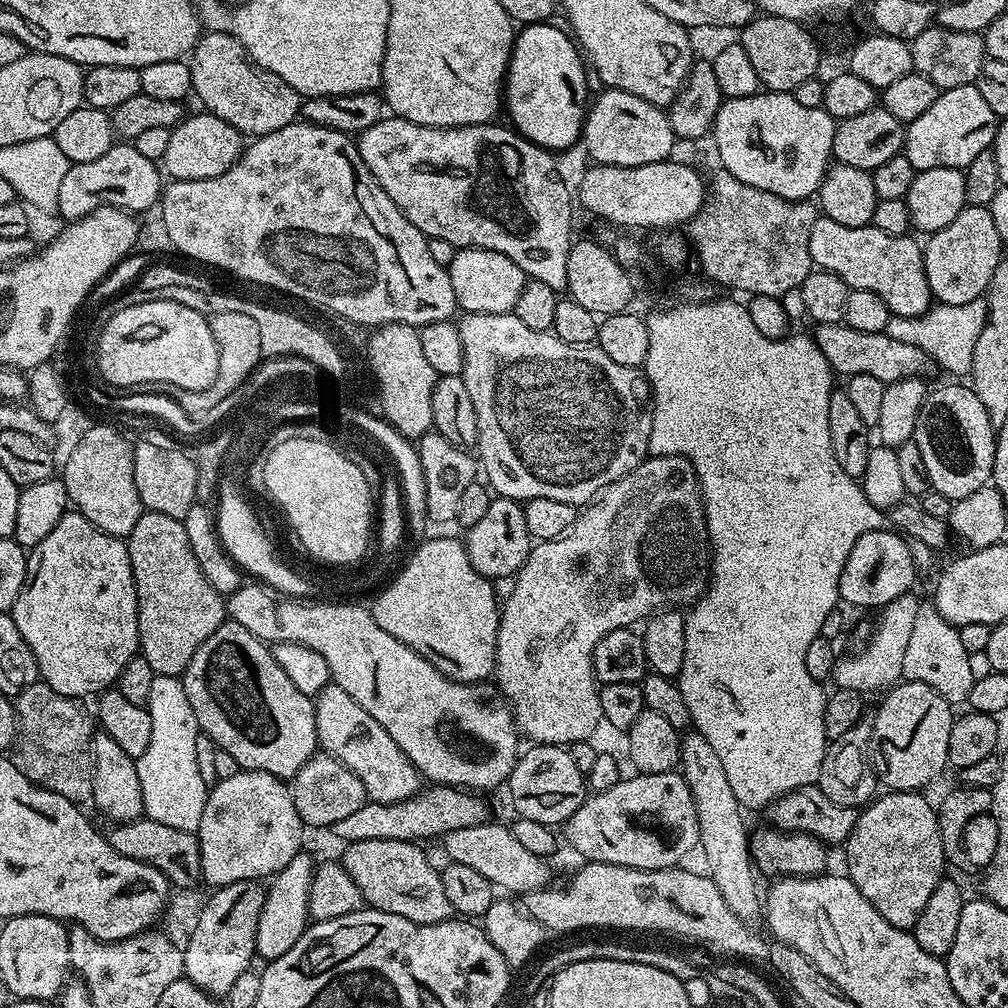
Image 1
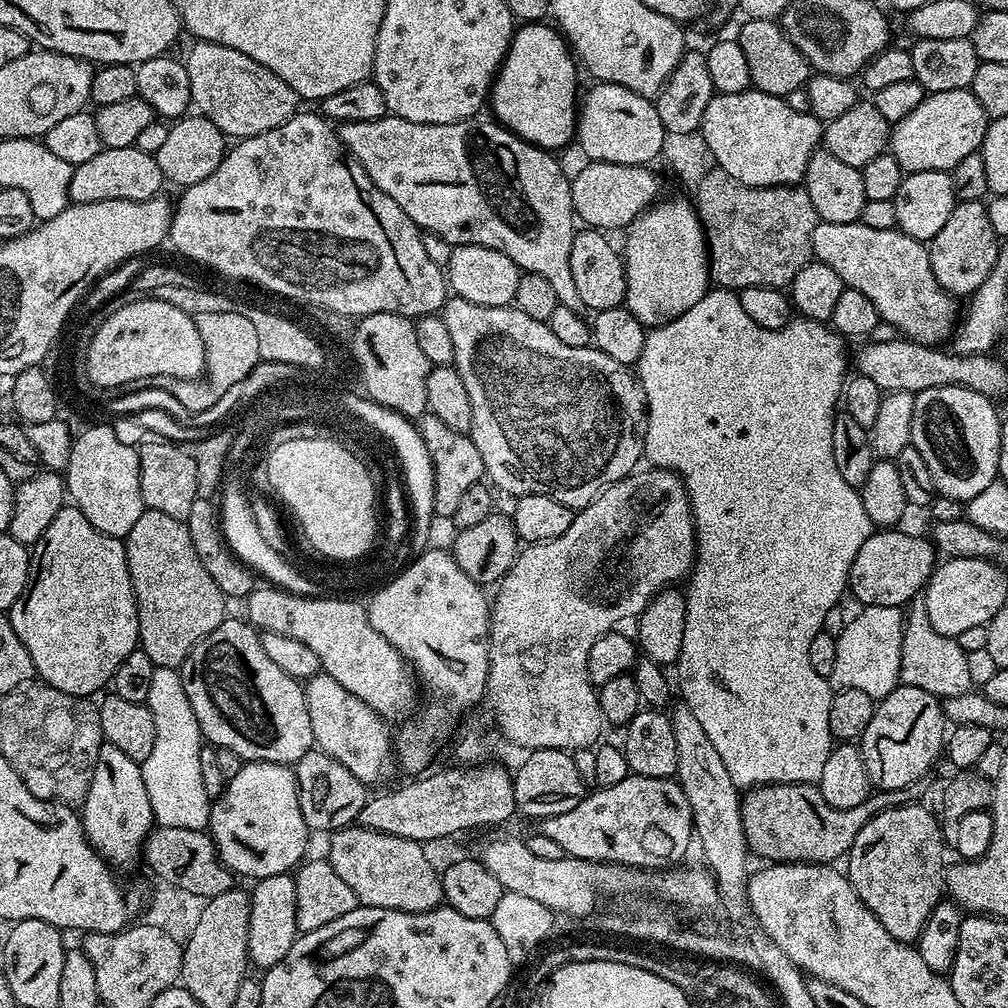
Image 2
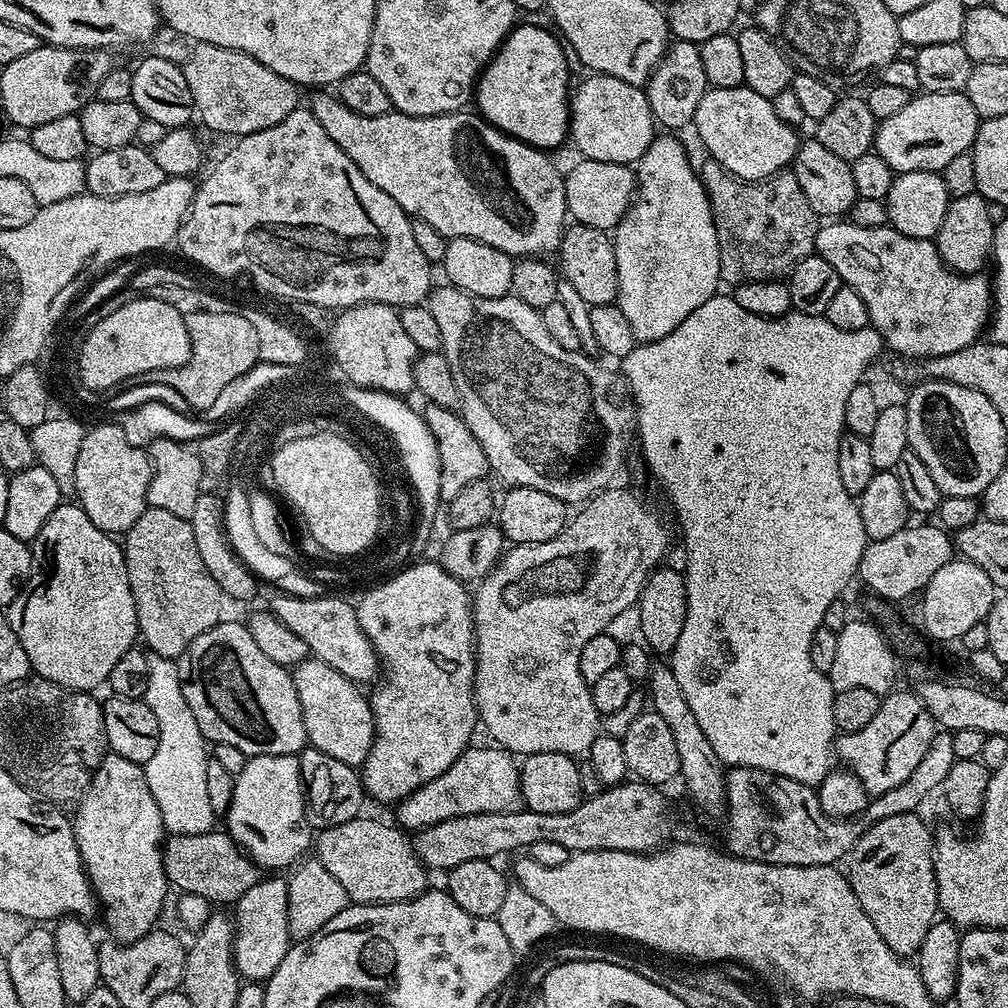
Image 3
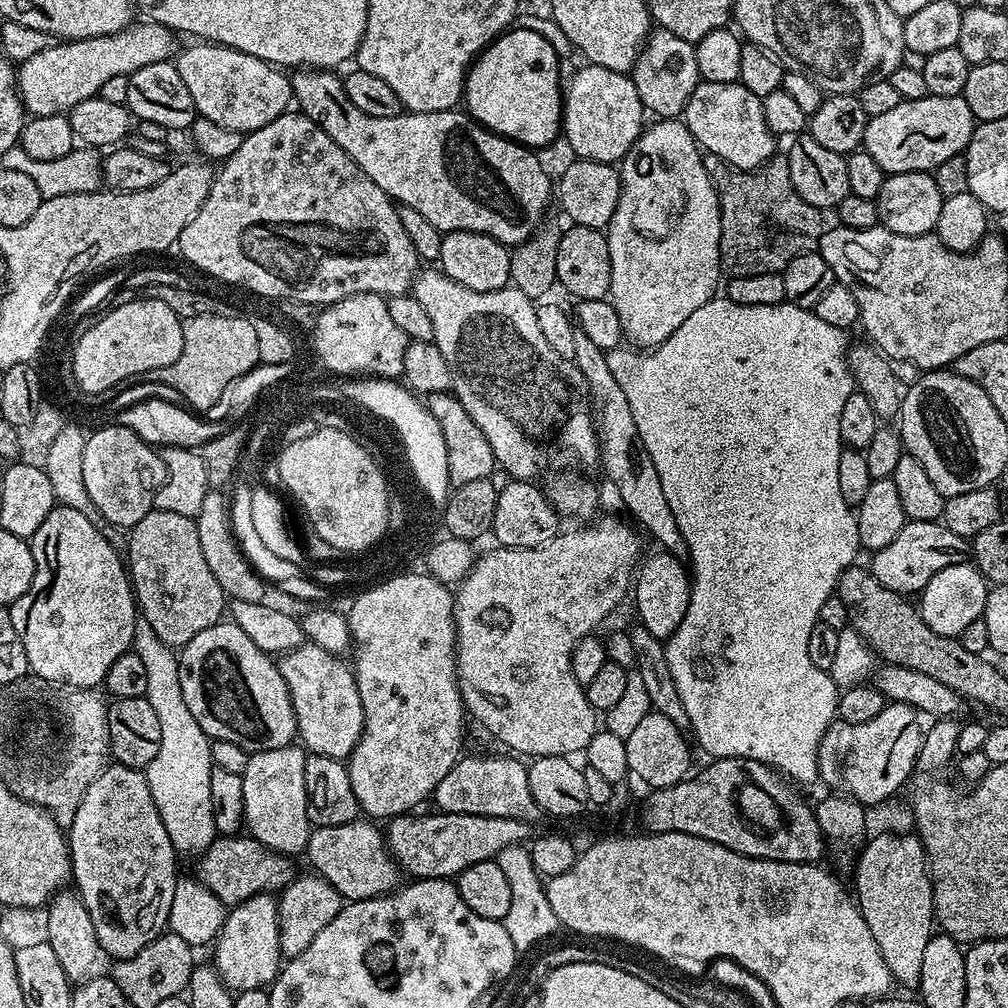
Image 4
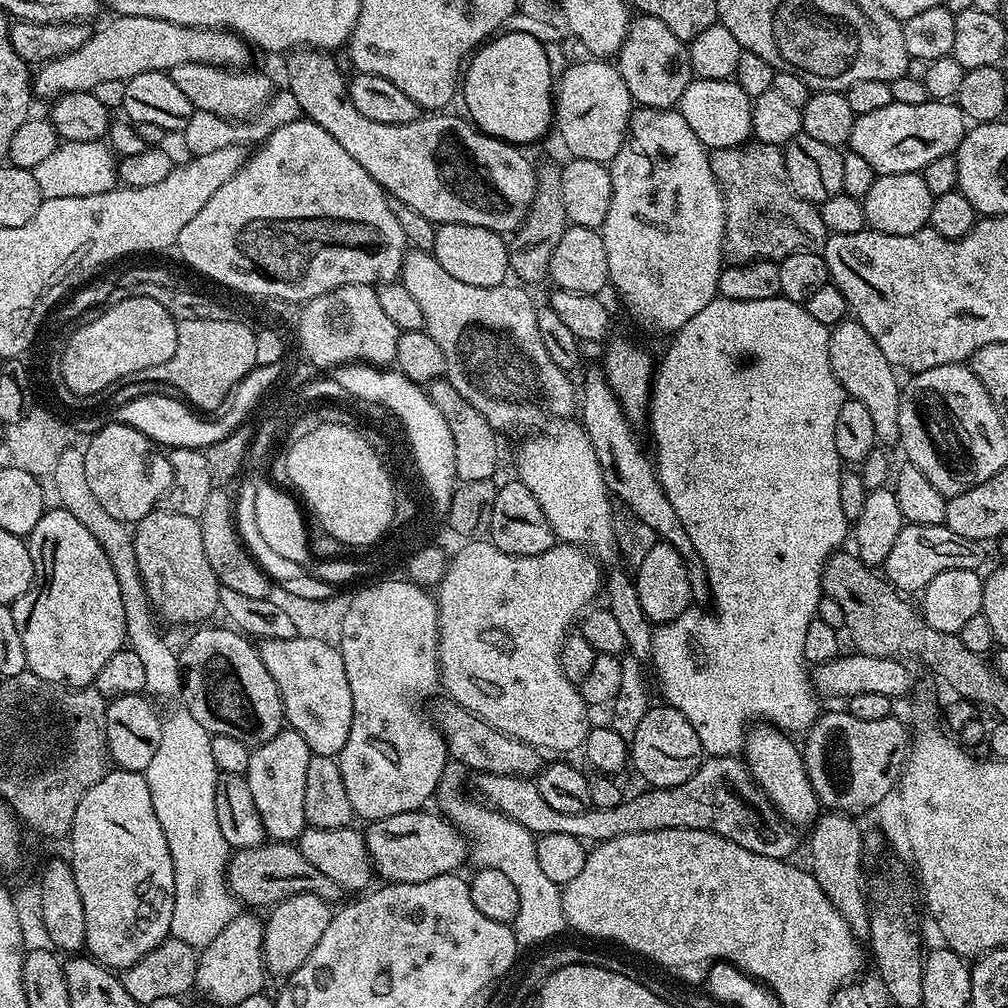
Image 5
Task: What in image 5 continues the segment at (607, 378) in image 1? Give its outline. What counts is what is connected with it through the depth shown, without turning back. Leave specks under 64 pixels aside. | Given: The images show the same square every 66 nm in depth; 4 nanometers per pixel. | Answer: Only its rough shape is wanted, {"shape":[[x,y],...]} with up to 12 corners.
{"shape":[[408,250],[399,283],[446,378],[497,433],[578,400],[537,305]]}

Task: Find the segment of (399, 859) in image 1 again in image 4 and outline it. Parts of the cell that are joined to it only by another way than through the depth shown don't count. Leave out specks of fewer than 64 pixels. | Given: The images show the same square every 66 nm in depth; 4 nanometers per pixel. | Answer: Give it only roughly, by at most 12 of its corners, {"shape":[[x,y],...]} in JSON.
{"shape":[[315,827],[304,854],[345,901],[387,895],[401,869],[381,829]]}

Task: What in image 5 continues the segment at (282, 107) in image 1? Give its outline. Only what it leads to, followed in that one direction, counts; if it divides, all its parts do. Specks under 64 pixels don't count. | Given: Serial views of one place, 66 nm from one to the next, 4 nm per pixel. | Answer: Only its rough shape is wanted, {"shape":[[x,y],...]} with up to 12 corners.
{"shape":[[182,62],[195,111],[244,122],[274,95],[260,72]]}

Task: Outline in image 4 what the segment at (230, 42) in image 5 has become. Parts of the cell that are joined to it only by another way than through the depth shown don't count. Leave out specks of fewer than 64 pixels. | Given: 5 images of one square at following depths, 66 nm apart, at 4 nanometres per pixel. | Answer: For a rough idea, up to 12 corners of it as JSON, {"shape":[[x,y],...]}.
{"shape":[[171,28],[53,43],[16,88],[29,117],[59,116],[115,76],[177,55]]}

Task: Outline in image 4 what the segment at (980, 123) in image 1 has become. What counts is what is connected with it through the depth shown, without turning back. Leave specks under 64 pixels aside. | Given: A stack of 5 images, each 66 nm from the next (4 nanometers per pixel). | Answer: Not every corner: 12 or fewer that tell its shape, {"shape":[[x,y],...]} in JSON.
{"shape":[[963,95],[901,100],[868,117],[862,148],[885,174],[963,153]]}

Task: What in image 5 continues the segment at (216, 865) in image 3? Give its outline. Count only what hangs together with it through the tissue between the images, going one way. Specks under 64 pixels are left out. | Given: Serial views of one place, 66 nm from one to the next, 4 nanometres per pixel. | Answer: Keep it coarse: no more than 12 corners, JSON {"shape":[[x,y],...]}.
{"shape":[[292,842],[235,849],[229,890],[252,910],[294,894],[336,902],[339,884]]}

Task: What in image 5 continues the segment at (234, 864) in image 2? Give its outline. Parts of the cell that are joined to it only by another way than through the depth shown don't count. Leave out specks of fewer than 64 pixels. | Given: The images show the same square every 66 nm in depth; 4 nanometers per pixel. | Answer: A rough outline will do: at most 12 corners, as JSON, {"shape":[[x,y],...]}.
{"shape":[[282,730],[252,748],[248,785],[265,833],[306,827],[306,738]]}

